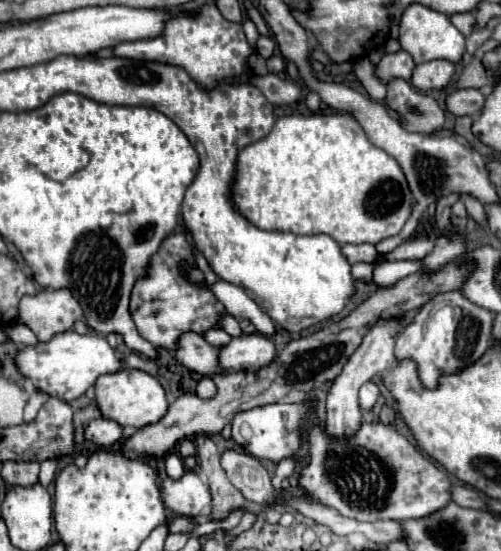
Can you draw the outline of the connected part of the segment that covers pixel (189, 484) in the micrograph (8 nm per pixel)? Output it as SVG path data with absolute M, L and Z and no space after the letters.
M187 470L181 480L165 478L161 482L161 490L163 502L171 512L191 518L199 516L201 510L213 502L209 486L191 470Z

